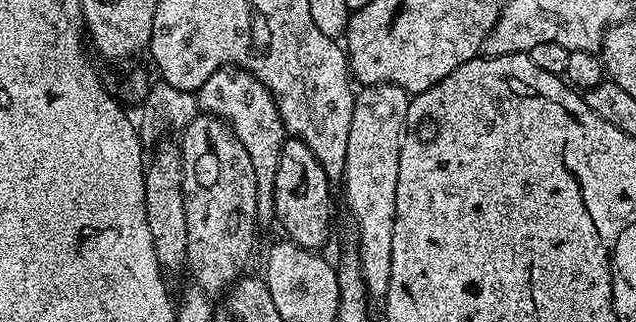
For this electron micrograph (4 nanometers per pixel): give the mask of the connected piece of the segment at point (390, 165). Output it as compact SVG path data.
M393 83L361 86L355 92L354 117L350 121L350 141L346 141L346 169L342 180L348 215L356 222L356 239L362 277L369 296L383 297L390 285L390 253L394 249L394 216L398 193L400 144L408 122L407 91Z

